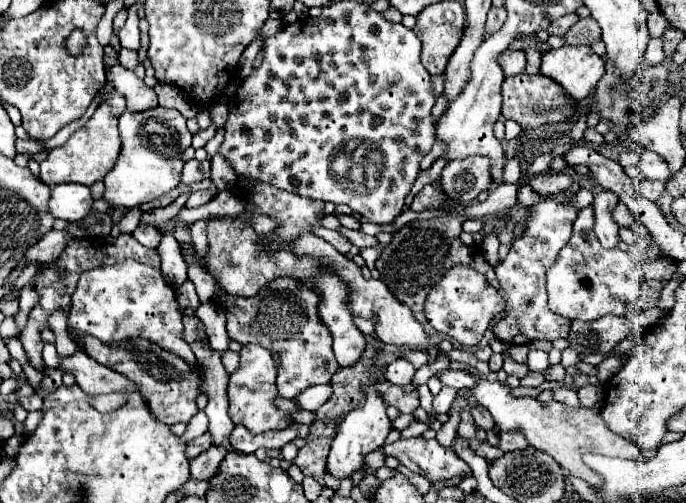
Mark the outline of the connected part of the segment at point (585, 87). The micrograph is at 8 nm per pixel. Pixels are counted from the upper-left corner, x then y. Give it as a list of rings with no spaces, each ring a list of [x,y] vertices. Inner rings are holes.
[[[563,46],[541,58],[541,74],[555,80],[575,102],[587,98],[605,72],[605,62],[591,46]]]

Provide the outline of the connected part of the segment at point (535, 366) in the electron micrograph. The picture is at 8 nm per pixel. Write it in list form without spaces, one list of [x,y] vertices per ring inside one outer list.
[[[531,350],[531,352],[529,352],[527,366],[529,366],[529,370],[545,370],[545,368],[549,366],[547,354],[545,354],[545,352],[539,352],[539,350]]]

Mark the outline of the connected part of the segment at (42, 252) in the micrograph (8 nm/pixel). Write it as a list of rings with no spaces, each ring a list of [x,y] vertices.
[[[51,230],[47,232],[47,236],[43,236],[39,240],[39,244],[35,244],[33,248],[29,248],[29,252],[25,254],[25,262],[51,262],[55,258],[59,258],[59,254],[67,248],[67,242],[71,242],[73,236],[65,230]]]

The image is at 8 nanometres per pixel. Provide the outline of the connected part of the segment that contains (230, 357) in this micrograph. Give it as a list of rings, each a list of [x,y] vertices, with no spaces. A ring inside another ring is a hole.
[[[227,350],[221,354],[221,360],[223,360],[223,366],[227,370],[227,374],[233,374],[235,368],[239,366],[239,354],[233,352],[233,350]]]

